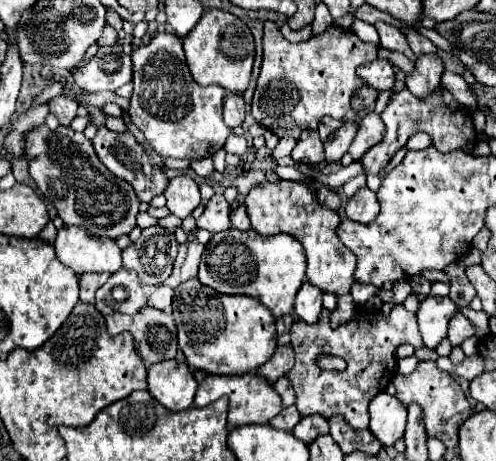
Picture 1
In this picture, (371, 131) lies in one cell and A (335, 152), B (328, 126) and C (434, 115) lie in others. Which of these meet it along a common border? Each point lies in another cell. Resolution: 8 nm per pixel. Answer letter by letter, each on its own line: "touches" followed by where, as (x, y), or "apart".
A: touches (354, 137)
B: apart
C: touches (377, 142)

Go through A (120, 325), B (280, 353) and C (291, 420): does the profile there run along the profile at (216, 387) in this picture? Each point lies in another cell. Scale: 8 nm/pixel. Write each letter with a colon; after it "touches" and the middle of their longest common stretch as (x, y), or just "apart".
A: apart
B: touches (264, 377)
C: touches (274, 416)

